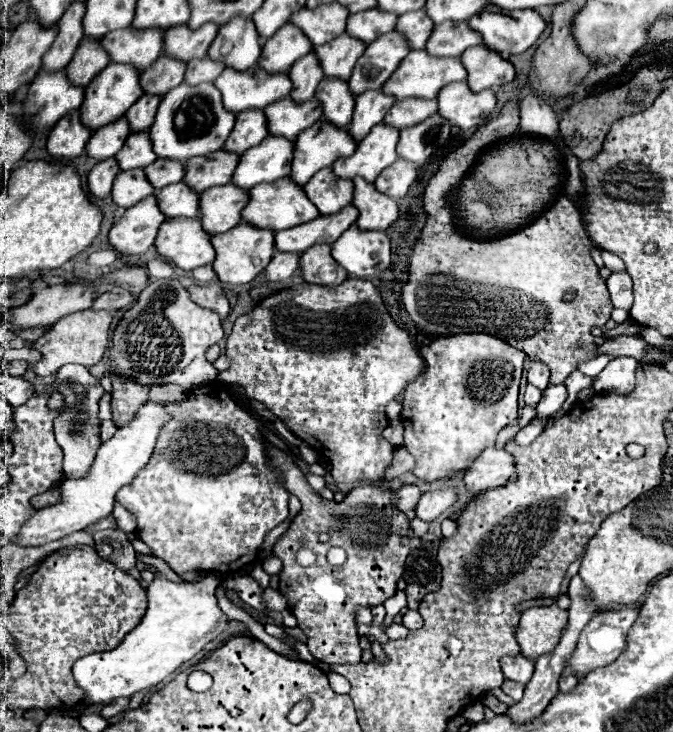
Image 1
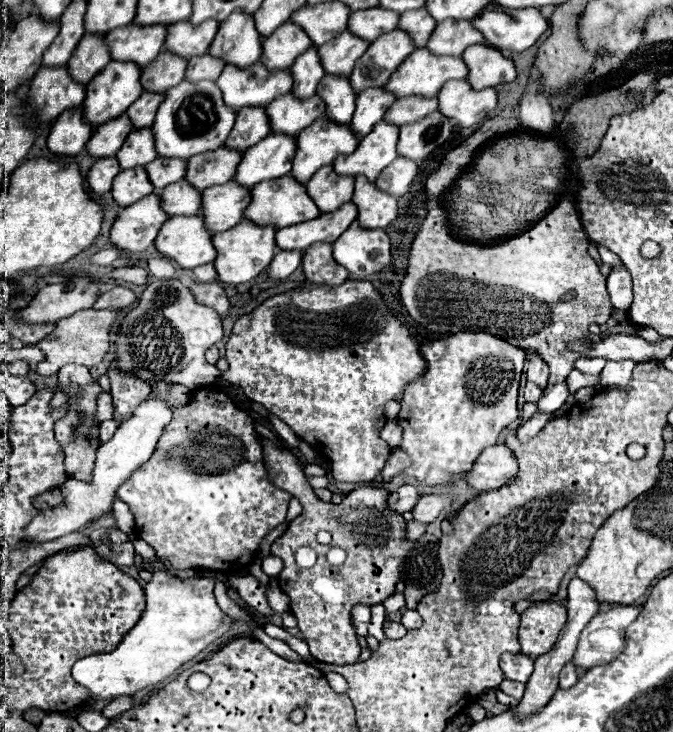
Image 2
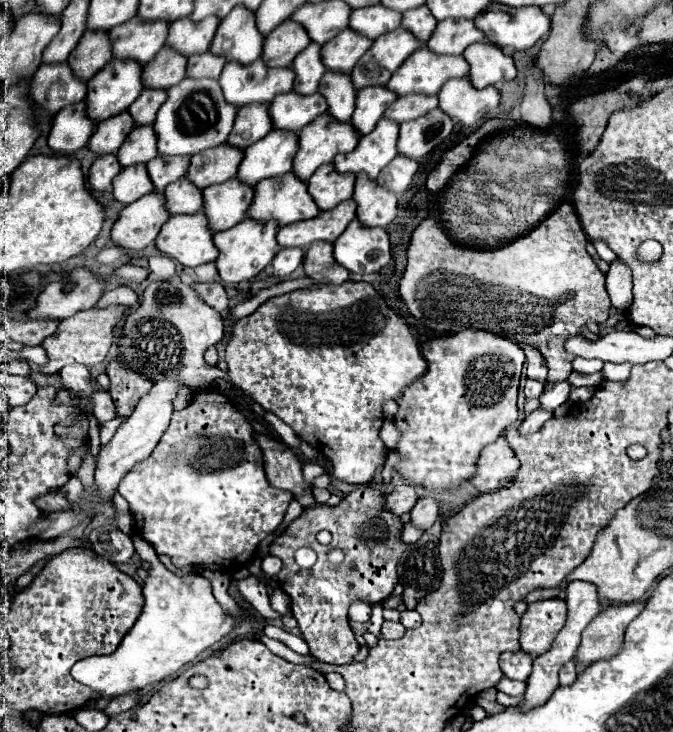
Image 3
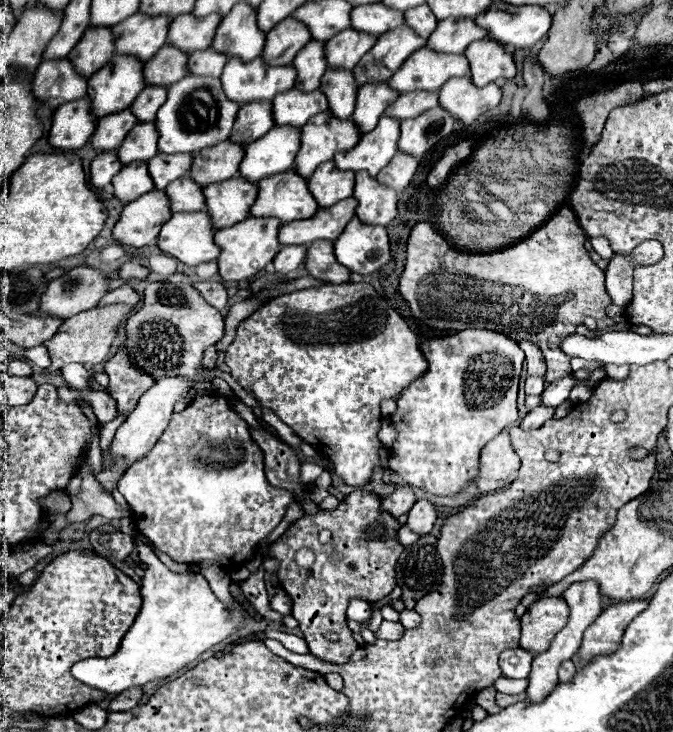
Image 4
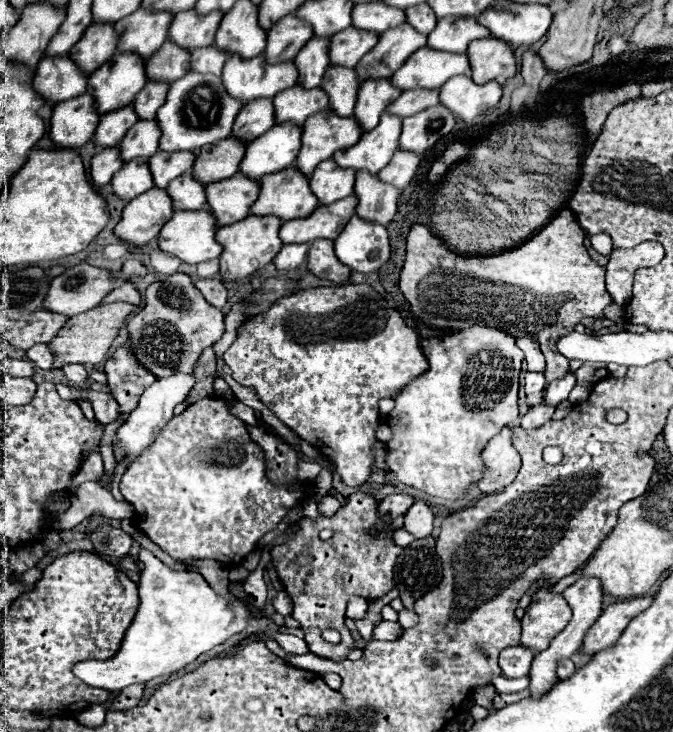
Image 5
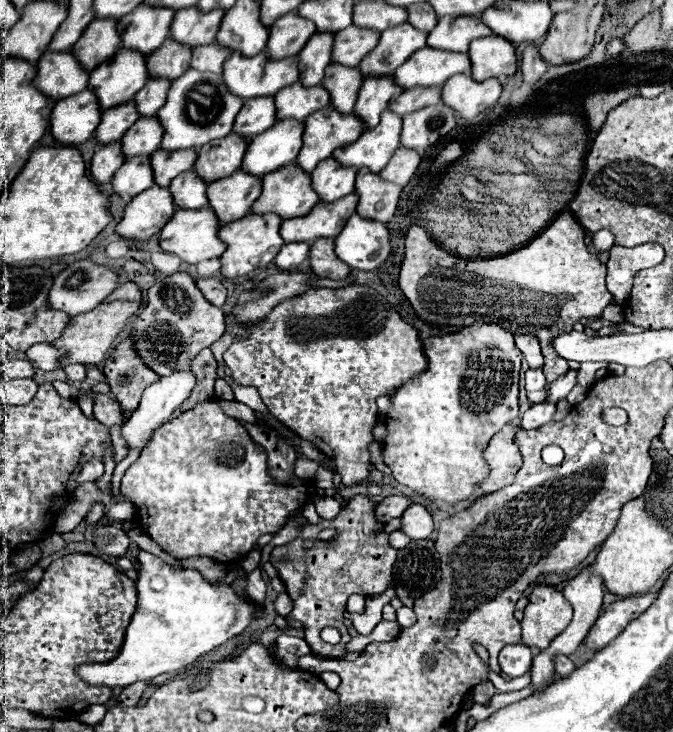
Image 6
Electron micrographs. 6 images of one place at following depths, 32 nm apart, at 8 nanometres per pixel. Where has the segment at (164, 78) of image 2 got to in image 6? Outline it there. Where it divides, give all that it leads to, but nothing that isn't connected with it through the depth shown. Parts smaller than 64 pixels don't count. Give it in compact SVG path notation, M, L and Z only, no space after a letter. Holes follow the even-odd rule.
M164 42L152 58L146 58L146 68L150 78L166 78L166 80L176 80L180 78L190 66L190 52L186 46L180 46L178 42Z

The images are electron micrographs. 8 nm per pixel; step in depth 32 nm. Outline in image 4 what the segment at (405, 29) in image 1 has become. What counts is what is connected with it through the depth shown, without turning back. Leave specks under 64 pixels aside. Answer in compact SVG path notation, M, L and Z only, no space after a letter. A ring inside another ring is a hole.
M416 6L416 10L406 10L404 12L404 24L408 28L412 28L418 36L428 38L434 28L436 28L436 18L432 18L432 12L428 10L428 6Z

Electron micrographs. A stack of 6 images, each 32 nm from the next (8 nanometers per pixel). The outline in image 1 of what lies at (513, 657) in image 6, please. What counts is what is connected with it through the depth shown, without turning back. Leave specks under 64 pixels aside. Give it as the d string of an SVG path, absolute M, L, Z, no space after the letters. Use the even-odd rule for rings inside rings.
M504 656L500 664L506 680L512 680L512 682L526 684L534 674L534 662L528 662L528 658L524 656Z

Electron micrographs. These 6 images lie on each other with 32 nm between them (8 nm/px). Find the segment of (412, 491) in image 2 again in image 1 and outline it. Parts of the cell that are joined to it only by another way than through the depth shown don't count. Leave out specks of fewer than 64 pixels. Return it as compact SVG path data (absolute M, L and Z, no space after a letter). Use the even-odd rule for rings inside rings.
M406 484L402 486L400 490L396 490L396 496L394 496L394 502L396 502L396 508L402 510L402 512L408 512L408 510L414 510L418 500L420 500L422 492L418 486L414 484Z

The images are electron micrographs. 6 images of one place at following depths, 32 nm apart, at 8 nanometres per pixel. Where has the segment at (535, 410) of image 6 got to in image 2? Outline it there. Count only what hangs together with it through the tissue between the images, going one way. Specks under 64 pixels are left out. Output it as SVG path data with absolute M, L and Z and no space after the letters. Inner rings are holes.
M536 412L526 424L522 424L522 426L518 428L516 438L522 440L522 442L528 442L530 438L534 438L534 436L546 426L546 422L548 422L550 418L552 418L552 414L540 414L540 412Z

